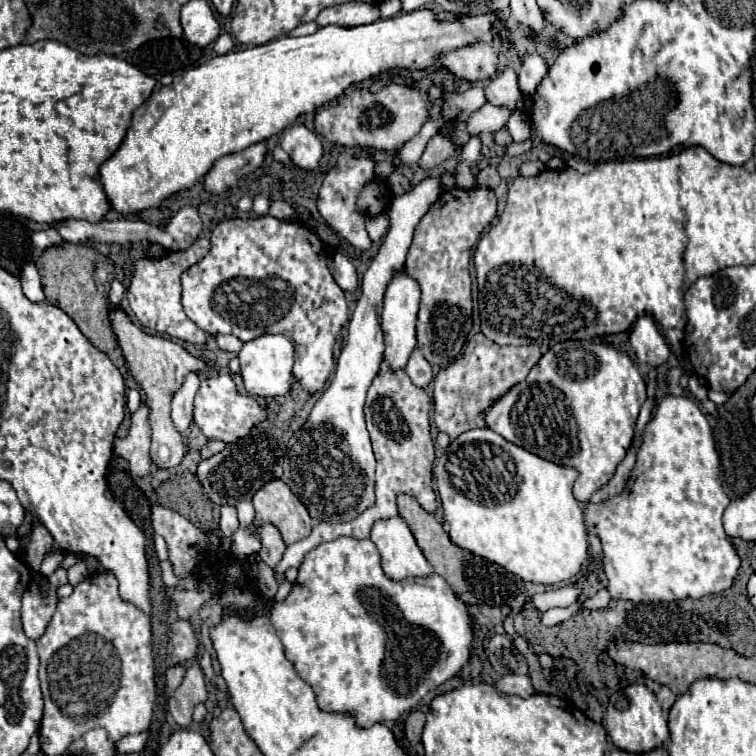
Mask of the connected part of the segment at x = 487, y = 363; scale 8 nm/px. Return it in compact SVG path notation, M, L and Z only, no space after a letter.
M477 333L471 337L465 347L463 355L455 359L449 367L441 369L433 379L433 421L435 427L443 433L447 433L453 439L457 439L461 433L475 429L475 427L487 427L485 423L485 411L497 403L513 385L523 381L531 367L541 359L539 347L499 347L497 343L491 343L483 333Z

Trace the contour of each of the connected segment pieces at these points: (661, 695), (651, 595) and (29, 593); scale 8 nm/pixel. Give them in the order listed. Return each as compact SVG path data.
M661 687L659 691L657 691L657 699L659 699L659 705L661 705L661 709L663 711L669 711L671 709L671 705L675 703L675 693L669 689L669 687Z
M663 395L657 399L651 421L645 427L643 443L637 451L635 469L621 495L603 503L589 503L585 511L585 525L599 535L605 553L605 573L609 579L609 593L619 601L663 603L677 599L699 599L709 593L721 593L731 587L739 555L727 541L721 515L729 505L719 479L719 455L711 427L691 397Z
M32 582L29 589L25 590L22 597L23 629L29 639L37 641L45 633L53 617L55 605L57 605L55 587L51 587L49 583L38 585Z

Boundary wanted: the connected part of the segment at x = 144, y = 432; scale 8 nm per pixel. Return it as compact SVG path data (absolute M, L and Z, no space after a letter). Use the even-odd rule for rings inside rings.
M141 403L141 409L131 417L131 427L127 437L115 439L115 455L121 455L129 461L131 477L145 477L151 471L149 459L149 443L151 443L151 427L147 425L147 405Z

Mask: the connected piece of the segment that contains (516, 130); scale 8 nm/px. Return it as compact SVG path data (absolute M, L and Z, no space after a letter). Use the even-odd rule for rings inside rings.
M515 110L507 121L507 127L509 127L509 133L513 137L515 143L521 143L525 139L531 137L531 124L529 116L523 111Z

